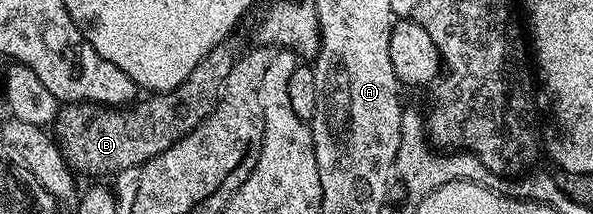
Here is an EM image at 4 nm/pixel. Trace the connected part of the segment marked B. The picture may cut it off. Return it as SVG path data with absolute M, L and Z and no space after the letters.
M233 36L224 38L218 46L211 48L211 52L207 52L207 56L203 56L203 60L195 64L191 76L187 76L187 80L183 80L183 84L179 84L173 90L150 93L145 96L145 99L142 97L124 108L98 106L92 102L70 102L62 105L58 109L57 118L53 121L51 130L55 135L56 145L61 147L61 155L65 157L65 163L69 165L70 170L78 175L108 174L108 176L114 176L123 172L124 169L144 166L146 162L159 156L159 152L167 152L171 144L183 140L183 136L191 133L220 102L227 76L231 76L231 68L237 63L239 57L235 39L236 37Z

